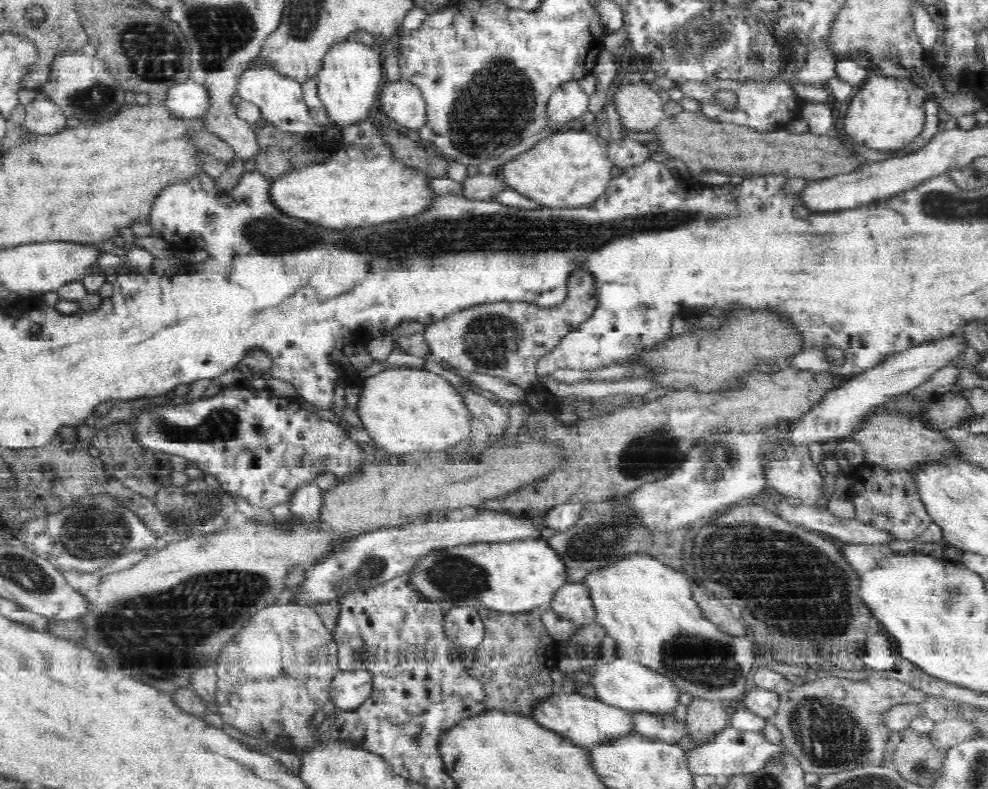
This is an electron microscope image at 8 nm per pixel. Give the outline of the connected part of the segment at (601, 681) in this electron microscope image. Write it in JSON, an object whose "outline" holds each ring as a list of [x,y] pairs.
{"outline":[[[624,658],[614,664],[600,663],[594,672],[594,688],[597,697],[605,704],[620,707],[634,713],[653,714],[653,716],[673,715],[680,703],[681,690],[672,680],[652,671],[650,667],[628,662]]]}

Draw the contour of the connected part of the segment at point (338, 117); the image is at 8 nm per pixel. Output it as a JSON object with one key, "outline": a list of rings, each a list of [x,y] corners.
{"outline":[[[350,40],[332,46],[324,57],[315,81],[317,95],[334,127],[344,130],[370,120],[370,112],[382,82],[382,69],[380,57],[363,43]]]}

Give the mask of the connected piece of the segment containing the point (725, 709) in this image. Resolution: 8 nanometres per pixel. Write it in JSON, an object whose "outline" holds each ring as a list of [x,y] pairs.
{"outline":[[[693,699],[687,708],[686,734],[698,747],[707,745],[726,726],[729,726],[731,707],[719,702]]]}

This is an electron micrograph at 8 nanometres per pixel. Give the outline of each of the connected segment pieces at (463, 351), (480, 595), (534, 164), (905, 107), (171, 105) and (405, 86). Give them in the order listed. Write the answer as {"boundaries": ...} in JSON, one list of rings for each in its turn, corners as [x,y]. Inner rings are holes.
{"boundaries":[[[[578,271],[572,274],[570,282],[572,288],[564,306],[546,308],[529,302],[504,300],[470,306],[432,322],[423,334],[430,353],[454,371],[474,371],[506,379],[527,391],[537,388],[537,362],[551,353],[565,334],[590,318],[597,306],[590,273]]],[[[546,535],[537,538],[516,538],[475,545],[452,547],[427,554],[411,571],[413,586],[421,590],[431,600],[441,603],[444,610],[451,606],[487,606],[502,612],[525,612],[550,604],[564,584],[569,582],[569,574],[564,559],[552,548]]],[[[576,125],[557,130],[538,141],[504,165],[508,187],[528,196],[544,207],[571,208],[593,205],[611,185],[612,156],[608,154],[611,141],[605,132],[594,136],[584,126]]],[[[873,72],[872,76],[857,88],[856,94],[847,104],[844,118],[846,134],[864,146],[874,150],[897,150],[912,144],[924,130],[924,104],[930,100],[928,92],[914,84],[908,77],[886,77],[884,74]]],[[[192,79],[170,86],[164,94],[164,101],[158,102],[168,113],[181,121],[200,119],[208,108],[208,95],[204,87]]],[[[402,79],[388,81],[378,97],[388,122],[394,122],[406,130],[420,128],[426,122],[421,90],[411,82]]]]}

